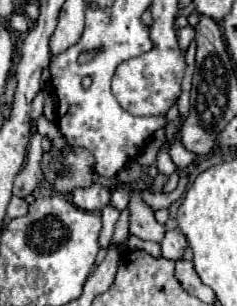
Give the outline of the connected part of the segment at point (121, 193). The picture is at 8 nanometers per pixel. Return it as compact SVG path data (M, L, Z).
M117 189L117 191L113 191L113 195L111 195L111 205L113 205L117 211L123 211L123 209L129 205L129 193L127 193L127 189Z

